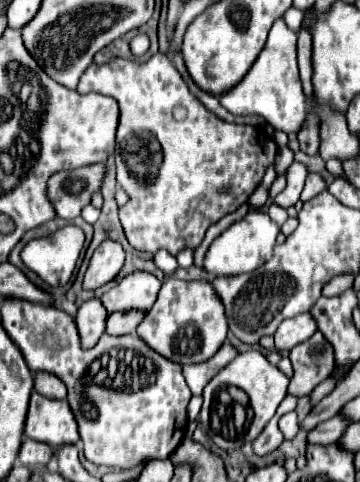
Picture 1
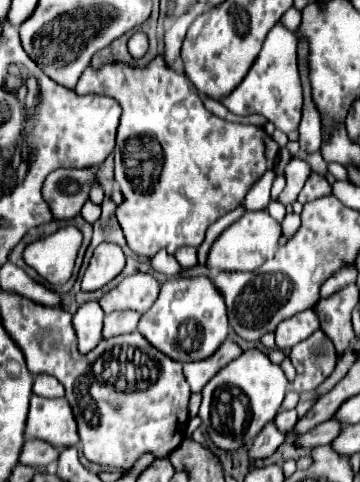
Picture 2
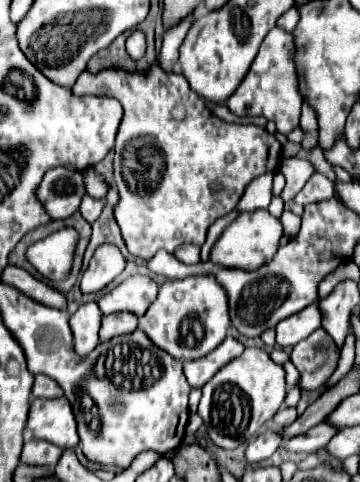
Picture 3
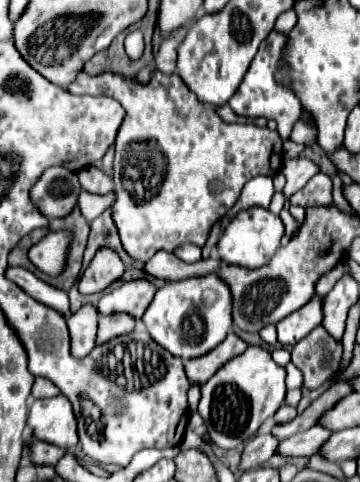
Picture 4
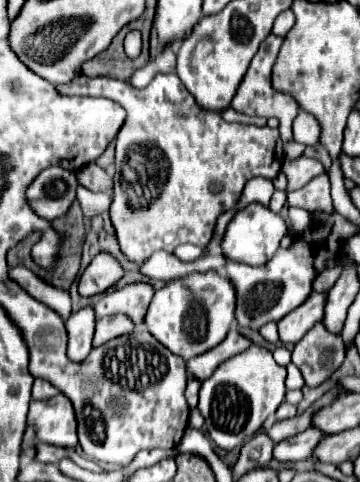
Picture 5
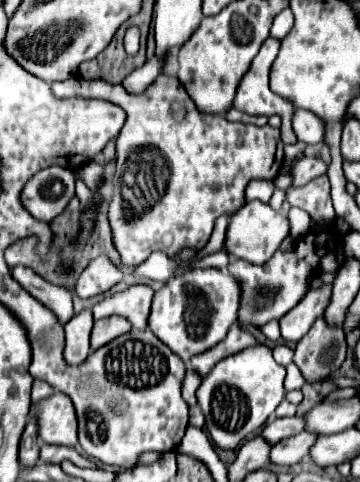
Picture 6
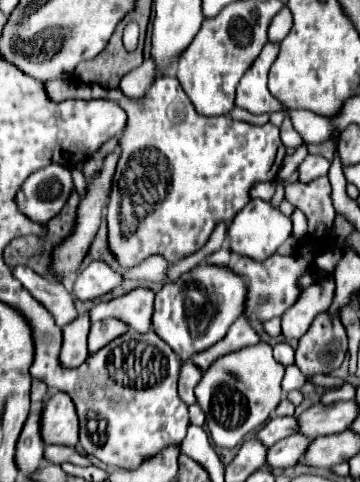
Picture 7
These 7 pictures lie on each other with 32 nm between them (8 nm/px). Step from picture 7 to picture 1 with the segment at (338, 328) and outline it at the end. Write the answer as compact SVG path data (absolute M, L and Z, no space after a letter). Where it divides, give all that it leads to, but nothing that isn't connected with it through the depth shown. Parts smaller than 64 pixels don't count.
M316 332L312 338L292 348L290 360L292 360L294 376L290 380L288 390L294 396L310 394L336 368L336 362L332 356L332 344L324 340L322 332Z

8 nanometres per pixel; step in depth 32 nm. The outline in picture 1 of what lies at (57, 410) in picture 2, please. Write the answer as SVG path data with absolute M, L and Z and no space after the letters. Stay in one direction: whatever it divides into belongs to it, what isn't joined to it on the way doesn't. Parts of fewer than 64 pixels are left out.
M36 392L30 398L24 434L32 440L46 442L52 448L60 444L76 444L80 440L78 426L66 400L50 400Z

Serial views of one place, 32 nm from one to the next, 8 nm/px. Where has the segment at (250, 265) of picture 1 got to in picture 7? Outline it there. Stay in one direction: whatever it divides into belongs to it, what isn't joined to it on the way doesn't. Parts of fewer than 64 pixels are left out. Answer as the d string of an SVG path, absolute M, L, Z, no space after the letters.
M254 198L234 216L234 220L232 220L230 228L228 228L228 234L232 238L232 242L230 242L232 252L250 256L254 260L264 260L268 256L272 256L278 250L278 246L292 236L292 218L284 216L270 202Z

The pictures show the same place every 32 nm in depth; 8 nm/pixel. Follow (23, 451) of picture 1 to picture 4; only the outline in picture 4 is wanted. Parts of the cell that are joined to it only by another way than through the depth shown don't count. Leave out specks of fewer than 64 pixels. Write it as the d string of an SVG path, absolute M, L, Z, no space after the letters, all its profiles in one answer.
M32 442L32 446L28 450L24 450L24 454L30 452L30 460L36 464L56 464L60 460L60 456L64 456L66 450L56 448L52 444L46 442Z

